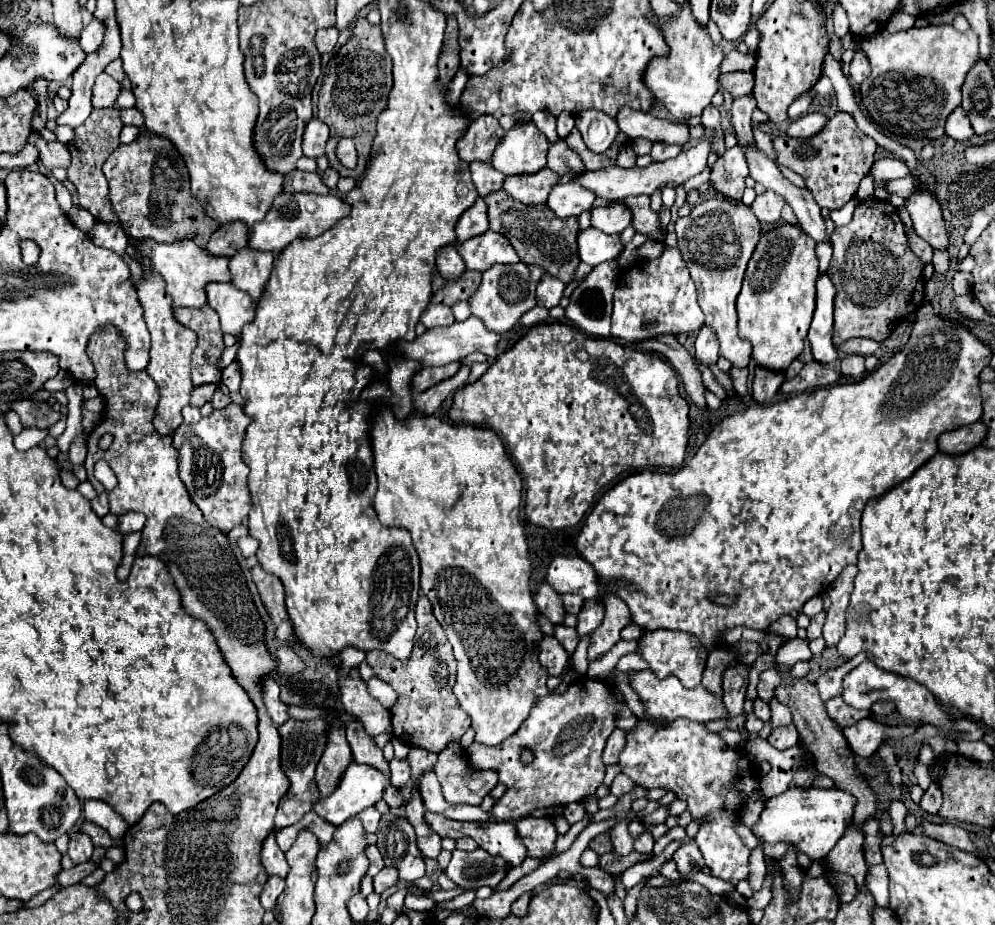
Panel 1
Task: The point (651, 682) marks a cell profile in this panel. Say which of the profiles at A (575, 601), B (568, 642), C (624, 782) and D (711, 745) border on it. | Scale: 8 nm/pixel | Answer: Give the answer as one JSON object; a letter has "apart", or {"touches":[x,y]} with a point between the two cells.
{"A":"apart","B":"apart","C":"apart","D":{"touches":[678,718]}}

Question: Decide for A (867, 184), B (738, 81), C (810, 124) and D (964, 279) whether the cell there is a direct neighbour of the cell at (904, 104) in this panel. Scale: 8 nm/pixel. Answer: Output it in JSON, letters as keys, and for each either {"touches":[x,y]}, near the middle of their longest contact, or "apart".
{"A":"apart","B":"apart","C":"apart","D":"apart"}

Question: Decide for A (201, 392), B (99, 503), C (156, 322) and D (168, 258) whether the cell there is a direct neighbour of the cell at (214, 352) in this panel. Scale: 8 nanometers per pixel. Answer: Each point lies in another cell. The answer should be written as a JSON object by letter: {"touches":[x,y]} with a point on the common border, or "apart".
{"A":"apart","B":"apart","C":{"touches":[191,330]},"D":{"touches":[189,307]}}

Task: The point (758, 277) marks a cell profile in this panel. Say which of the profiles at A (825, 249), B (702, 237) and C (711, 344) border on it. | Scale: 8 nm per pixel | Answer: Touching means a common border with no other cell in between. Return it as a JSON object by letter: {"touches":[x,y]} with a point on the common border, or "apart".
{"A":{"touches":[816,256]},"B":{"touches":[737,297]},"C":"apart"}

